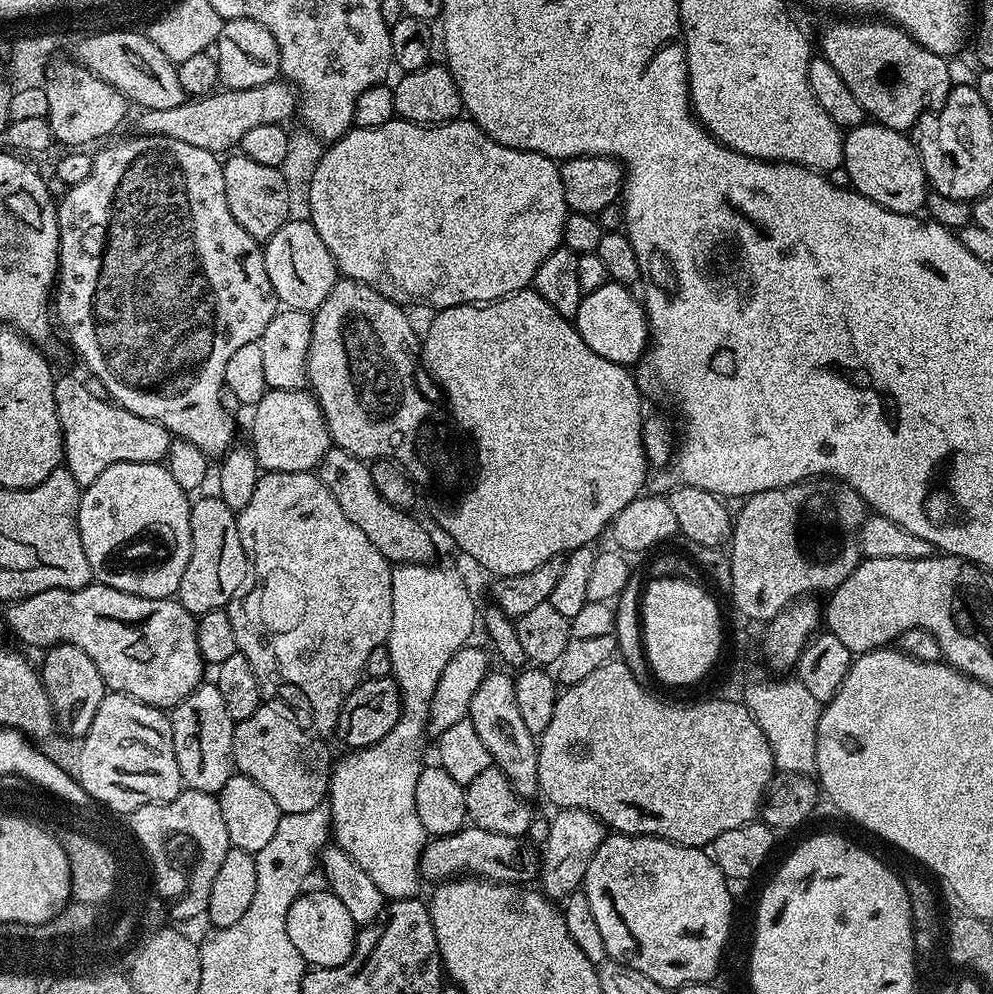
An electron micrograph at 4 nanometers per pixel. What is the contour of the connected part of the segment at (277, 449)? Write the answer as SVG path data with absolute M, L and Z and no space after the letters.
M269 388L252 416L250 447L264 472L310 472L319 469L320 459L333 447L320 404L311 391Z

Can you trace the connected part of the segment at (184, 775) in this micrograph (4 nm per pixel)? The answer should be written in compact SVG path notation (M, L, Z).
M202 682L188 697L171 709L174 754L178 758L180 779L193 792L218 794L234 774L232 729L234 722L226 714L222 694L215 683Z

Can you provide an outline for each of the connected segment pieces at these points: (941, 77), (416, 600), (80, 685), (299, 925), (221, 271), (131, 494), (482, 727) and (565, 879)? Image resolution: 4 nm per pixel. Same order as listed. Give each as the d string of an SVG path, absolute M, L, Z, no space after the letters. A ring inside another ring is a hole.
M840 18L824 32L819 51L838 70L842 82L850 86L854 98L864 107L865 113L875 123L884 124L896 132L904 132L923 112L939 110L944 107L948 92L953 88L945 57L926 50L926 46L909 36L903 28L883 18Z
M398 564L392 570L392 629L387 638L388 649L390 650L390 662L392 663L392 676L397 686L400 688L400 717L394 726L394 730L390 730L390 734L386 734L386 738L382 742L372 744L368 748L357 748L354 754L348 754L345 760L337 759L335 761L332 778L328 782L327 799L330 801L332 810L332 831L335 847L346 850L346 854L350 854L350 858L354 858L354 862L358 862L358 866L362 866L362 870L366 870L367 876L374 882L374 886L378 886L378 890L382 890L385 901L390 900L410 900L417 895L416 892L422 885L422 877L420 875L420 856L424 852L426 843L426 833L422 826L422 821L418 819L418 806L414 806L414 786L418 786L418 774L422 767L422 761L419 760L420 747L424 744L424 736L426 737L426 729L428 726L428 711L432 705L434 698L434 690L438 686L438 678L442 678L442 670L446 670L446 662L450 662L450 658L454 658L454 654L458 649L465 647L469 643L468 640L472 636L472 631L478 628L478 608L476 612L476 604L472 601L472 596L468 593L468 588L464 585L464 580L452 568L436 568L432 564Z
M56 644L47 649L43 656L44 661L38 664L38 671L52 703L52 715L56 718L56 728L64 731L68 736L82 738L86 730L90 730L90 722L94 722L94 714L98 714L98 702L102 702L106 691L102 674L98 674L98 666L90 662L86 650L78 646Z
M327 890L321 892L305 891L290 906L290 914L286 918L286 934L290 934L290 942L302 954L305 965L312 968L333 968L342 966L356 949L358 925L350 918L350 910L338 902L334 893Z
M143 134L135 135L128 136L125 140L113 139L111 142L108 142L113 142L113 144L105 143L103 145L105 148L100 153L97 151L93 155L90 174L86 174L86 178L82 178L82 182L71 185L65 191L68 193L64 197L59 197L56 217L58 218L58 226L60 227L60 266L58 269L58 279L54 285L54 320L58 325L59 331L61 328L68 335L68 340L72 343L73 350L80 355L81 362L100 379L101 386L105 388L103 391L115 403L126 410L130 410L130 414L138 414L138 418L146 418L150 422L158 422L167 432L171 432L173 437L185 440L186 442L194 442L194 446L198 446L198 450L202 450L209 458L219 458L232 447L234 441L237 439L236 424L232 421L235 420L233 413L224 410L222 403L218 402L218 390L222 389L224 385L226 362L230 362L230 357L240 347L257 343L260 336L266 330L266 326L270 326L270 318L274 318L278 311L276 291L274 290L274 286L270 286L270 278L266 274L266 262L264 261L264 250L261 241L250 238L250 234L246 234L246 230L242 230L242 226L238 226L238 222L234 222L234 214L230 214L230 206L226 206L226 194L224 193L226 182L224 181L224 166L221 157L210 150L201 150L199 146L190 146L187 142L178 142L178 138L146 136Z
M147 460L118 462L106 470L102 470L102 474L98 474L98 478L94 478L94 482L87 484L81 491L80 505L78 506L78 534L82 538L82 550L86 550L86 562L90 562L92 575L99 583L110 586L114 590L122 590L126 594L134 594L151 600L167 600L176 596L178 586L182 582L182 574L186 571L186 562L190 562L189 493L184 492L182 486L178 486L178 482L174 482L170 470L163 463L150 464Z
M489 671L482 686L474 694L474 702L470 702L468 719L474 722L474 730L478 730L478 738L482 738L486 750L490 750L493 765L506 774L517 792L525 797L537 795L540 787L536 761L538 740L522 723L522 714L518 714L518 698L514 698L515 679L507 671L504 672Z
M562 808L555 814L557 816L553 815L550 819L550 838L546 838L542 845L538 884L549 900L563 902L567 900L571 892L577 891L583 885L584 875L590 866L590 858L594 858L598 846L602 846L602 842L604 841L606 826L594 814L590 814L581 808Z

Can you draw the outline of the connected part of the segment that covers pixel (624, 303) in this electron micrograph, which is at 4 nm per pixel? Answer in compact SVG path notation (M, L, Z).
M615 282L598 286L598 290L581 295L574 317L582 342L586 342L586 346L590 346L594 354L602 354L602 358L625 366L635 365L643 357L650 343L648 313L644 311L637 293L635 296L632 291L631 287Z

